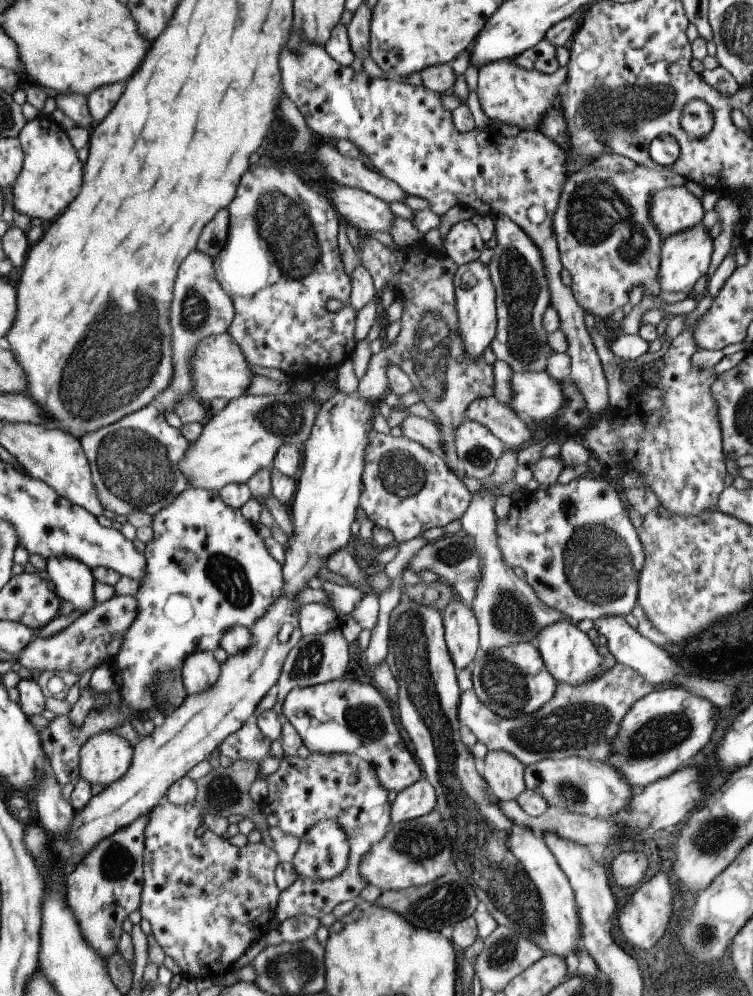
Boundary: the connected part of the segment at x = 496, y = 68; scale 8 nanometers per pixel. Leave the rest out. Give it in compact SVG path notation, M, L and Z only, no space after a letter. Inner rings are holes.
M503 59L489 63L478 70L476 95L481 110L492 122L503 122L520 131L538 130L542 117L554 108L558 91L565 80L566 67L558 67L551 75L526 71L511 60Z

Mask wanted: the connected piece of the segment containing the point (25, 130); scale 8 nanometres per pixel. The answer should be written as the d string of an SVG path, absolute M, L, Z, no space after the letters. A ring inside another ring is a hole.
M28 116L16 136L22 148L22 167L11 189L11 204L14 212L49 222L65 210L65 206L77 196L81 184L81 164L75 155L66 131L59 128L50 116Z

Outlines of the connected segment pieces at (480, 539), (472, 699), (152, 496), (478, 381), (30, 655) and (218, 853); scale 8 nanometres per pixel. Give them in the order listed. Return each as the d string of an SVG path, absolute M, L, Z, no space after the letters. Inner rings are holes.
M506 448L503 454L497 459L491 476L484 481L484 488L471 495L470 503L460 516L461 529L465 534L471 535L478 555L480 556L480 577L476 588L476 595L470 602L471 610L478 622L478 648L483 652L492 651L494 648L501 648L508 644L527 641L533 643L544 626L553 624L558 620L567 619L575 625L568 617L541 602L533 589L524 581L518 578L513 571L503 564L499 549L496 545L495 534L497 519L493 513L496 488L503 481L511 481L516 465L516 455Z
M621 663L600 672L591 680L578 685L556 683L554 693L543 706L526 715L503 718L491 712L472 689L463 691L457 703L457 718L483 743L487 751L505 751L526 767L528 764L551 758L581 757L607 761L611 745L618 734L620 720L629 707L655 686L651 686L638 672Z
M151 401L142 409L133 411L114 423L85 433L78 438L83 454L89 463L91 480L102 510L111 510L124 519L128 512L140 510L153 516L190 485L178 469L178 462L188 447L179 429L169 426L163 418L158 404Z
M369 237L363 239L358 257L371 277L376 296L356 312L353 337L364 339L375 323L379 312L378 299L385 286L391 286L394 298L401 302L402 311L398 320L400 329L393 344L371 354L367 371L358 382L356 395L365 401L379 402L384 396L381 394L381 376L385 376L385 366L397 365L409 377L419 401L435 418L433 424L440 434L440 456L462 482L465 474L459 468L453 468L458 459L454 445L455 429L462 423L463 412L472 400L492 396L494 380L492 365L487 364L482 356L471 358L464 351L459 336L452 279L458 266L445 254L422 242L401 248L395 243L387 246Z
M113 594L106 601L87 609L66 629L52 637L33 638L20 651L17 663L21 666L21 672L36 675L42 670L71 671L74 675L81 676L88 668L95 669L103 662L110 662L118 653L125 631L135 618L136 604L134 596Z
M165 796L148 812L143 829L143 850L142 850L142 887L140 890L140 901L137 910L140 918L145 918L149 922L151 933L155 942L162 948L165 955L172 958L179 966L179 974L187 980L195 980L198 977L215 978L226 974L232 969L238 958L256 941L263 938L268 931L269 922L274 918L274 910L279 889L273 879L273 869L277 866L278 856L271 848L267 848L262 842L249 843L241 847L232 845L224 837L215 836L204 824L201 811L192 803L182 805L171 804Z

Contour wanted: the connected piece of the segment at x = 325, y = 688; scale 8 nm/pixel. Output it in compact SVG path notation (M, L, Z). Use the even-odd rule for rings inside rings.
M338 680L295 687L284 696L280 714L301 737L310 753L358 756L373 768L379 784L398 793L412 785L422 772L413 754L401 741L391 715L391 704L373 686L357 680Z

